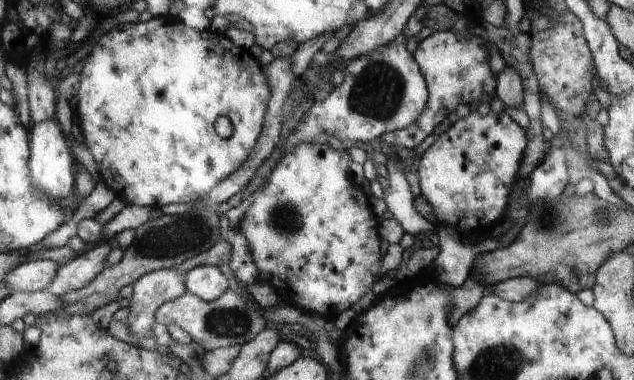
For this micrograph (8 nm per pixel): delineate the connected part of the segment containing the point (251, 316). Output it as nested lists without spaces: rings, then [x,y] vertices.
[[[230,289],[224,292],[218,300],[209,302],[186,291],[184,295],[162,304],[155,313],[155,321],[166,326],[179,325],[196,341],[201,352],[207,352],[233,345],[241,346],[254,340],[260,331],[271,325],[264,319],[263,312],[264,309],[260,308],[250,295],[242,297]]]

